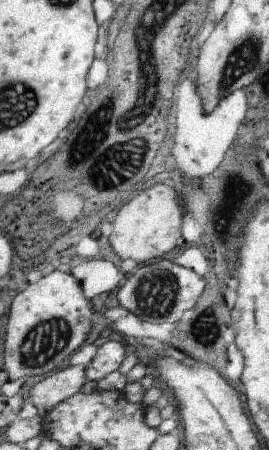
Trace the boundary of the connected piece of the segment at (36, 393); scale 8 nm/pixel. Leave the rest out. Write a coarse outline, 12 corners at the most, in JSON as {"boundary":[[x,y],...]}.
{"boundary":[[69,364],[36,384],[28,400],[44,419],[82,390],[87,367]]}

